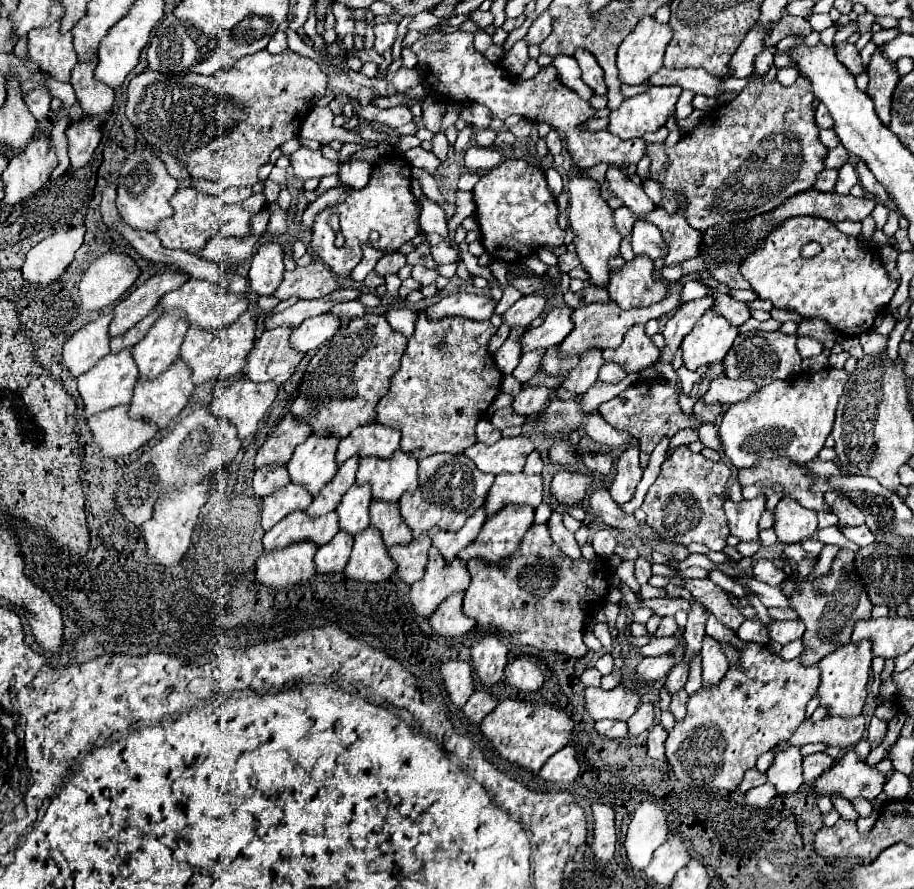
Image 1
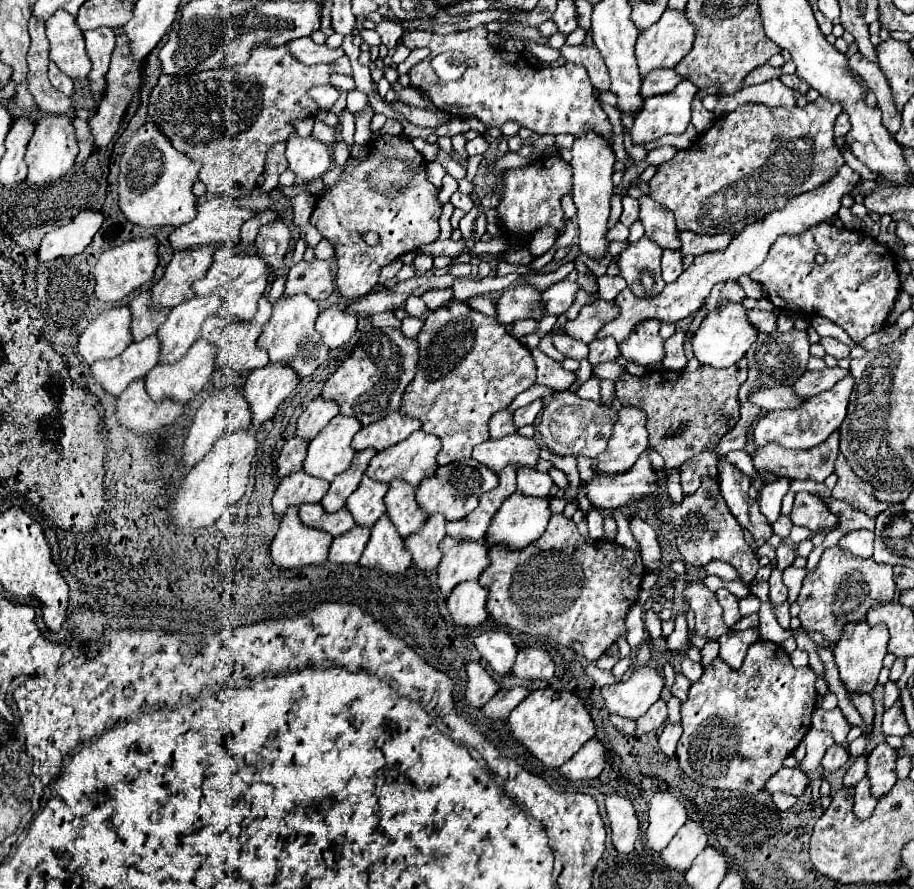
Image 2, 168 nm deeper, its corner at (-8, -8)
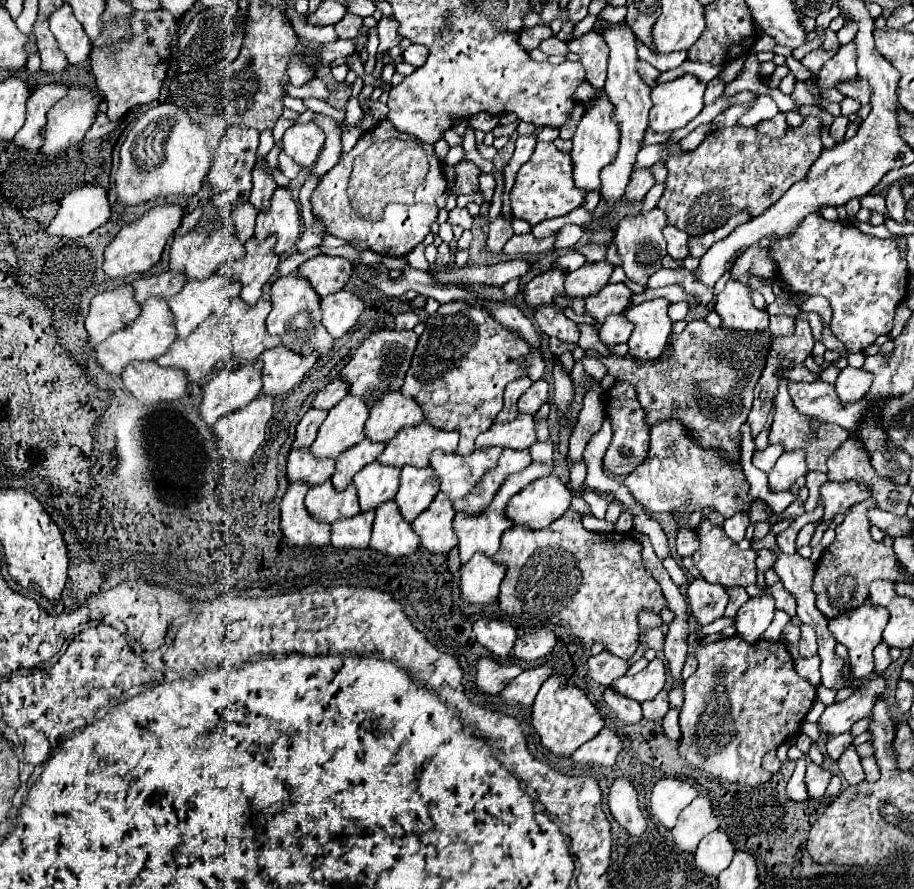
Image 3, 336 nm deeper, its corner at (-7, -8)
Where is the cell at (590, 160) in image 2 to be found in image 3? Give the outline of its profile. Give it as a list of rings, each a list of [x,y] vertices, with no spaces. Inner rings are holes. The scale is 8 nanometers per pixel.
[[[600,91],[588,105],[586,113],[578,121],[576,133],[572,137],[572,159],[574,159],[574,181],[580,189],[586,193],[592,189],[600,189],[600,171],[604,165],[608,165],[614,159],[614,153],[618,151],[618,141],[620,141],[620,127],[614,121],[614,105],[608,99],[604,91]]]

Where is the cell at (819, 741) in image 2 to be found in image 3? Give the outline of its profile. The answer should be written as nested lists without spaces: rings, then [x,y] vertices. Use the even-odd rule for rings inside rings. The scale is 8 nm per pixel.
[[[876,677],[866,685],[860,685],[858,693],[854,693],[850,699],[826,707],[826,711],[820,717],[820,729],[828,735],[840,735],[850,731],[850,727],[856,721],[872,713],[874,703],[884,691],[886,691],[886,681],[882,677]]]

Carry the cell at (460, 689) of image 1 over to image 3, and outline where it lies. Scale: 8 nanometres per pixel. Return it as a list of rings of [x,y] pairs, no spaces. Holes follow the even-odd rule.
[[[482,657],[478,661],[476,685],[490,695],[498,695],[512,679],[516,679],[524,667],[518,661],[494,661],[490,657]]]

